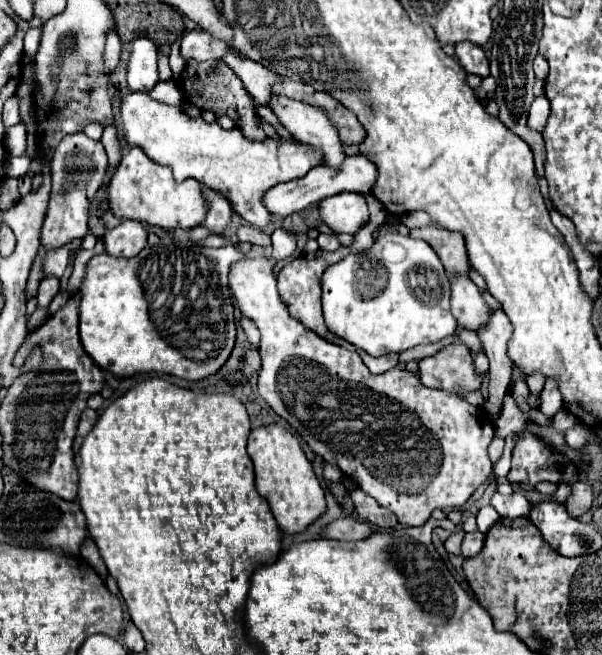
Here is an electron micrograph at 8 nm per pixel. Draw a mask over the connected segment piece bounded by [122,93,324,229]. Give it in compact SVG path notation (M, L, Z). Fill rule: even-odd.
M128 93L122 99L122 123L126 141L142 147L146 155L160 165L172 167L176 181L186 181L188 177L200 181L214 193L222 195L236 215L260 229L270 223L270 211L262 205L264 193L278 183L300 179L312 167L324 163L322 149L270 137L264 141L250 141L238 127L226 131L216 125L216 121L206 123L202 117L192 119L180 107L160 103L148 93Z

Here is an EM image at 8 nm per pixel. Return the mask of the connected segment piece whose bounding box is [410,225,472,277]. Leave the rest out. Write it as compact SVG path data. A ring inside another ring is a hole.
M430 225L430 227L422 227L422 229L412 229L410 235L414 239L426 241L438 253L438 257L442 259L442 265L446 267L446 273L450 277L470 273L472 265L468 261L466 243L464 243L462 233L448 231L438 225Z

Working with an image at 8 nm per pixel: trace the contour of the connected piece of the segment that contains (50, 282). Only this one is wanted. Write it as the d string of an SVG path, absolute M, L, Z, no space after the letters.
M48 275L42 279L40 283L40 289L38 289L38 307L48 307L52 297L58 293L58 287L60 287L60 279L54 277L54 275Z

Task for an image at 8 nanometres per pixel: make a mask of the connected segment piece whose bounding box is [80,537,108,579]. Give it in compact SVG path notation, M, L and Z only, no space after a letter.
M86 537L84 539L84 543L82 543L82 557L98 571L98 575L102 577L102 579L106 579L106 575L108 575L108 569L106 569L106 565L104 565L104 561L102 561L102 557L100 557L100 553L98 553L98 547L96 547L96 543L90 539L90 537Z

